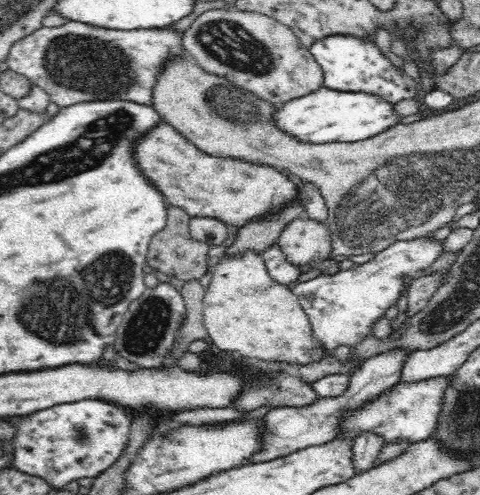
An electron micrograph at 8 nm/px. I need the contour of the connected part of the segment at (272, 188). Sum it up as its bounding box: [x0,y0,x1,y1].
[134,124,300,229]

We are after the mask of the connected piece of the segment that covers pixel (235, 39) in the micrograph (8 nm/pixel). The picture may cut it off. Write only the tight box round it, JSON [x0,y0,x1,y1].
[182,10,325,103]

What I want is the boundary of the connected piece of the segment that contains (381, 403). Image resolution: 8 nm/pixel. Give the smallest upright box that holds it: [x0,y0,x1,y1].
[336,374,456,444]

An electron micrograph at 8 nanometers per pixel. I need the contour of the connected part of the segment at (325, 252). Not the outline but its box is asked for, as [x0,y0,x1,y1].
[277,215,339,275]

